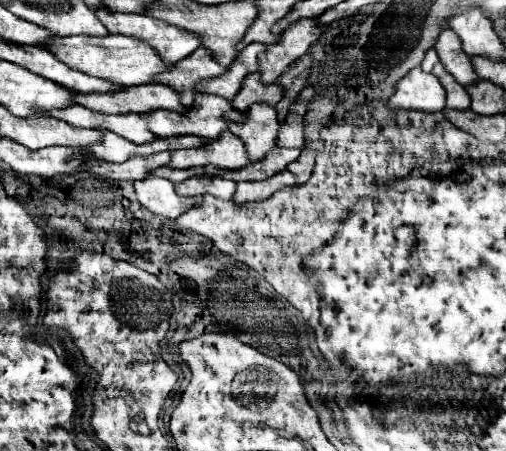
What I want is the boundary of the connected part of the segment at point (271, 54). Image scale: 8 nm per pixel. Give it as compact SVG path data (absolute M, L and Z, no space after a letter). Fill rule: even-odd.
M317 18L297 20L295 26L283 32L283 40L275 46L269 46L267 52L259 58L259 72L263 74L263 82L271 84L293 64L297 62L309 48L319 40L321 28Z

